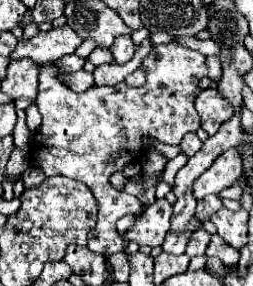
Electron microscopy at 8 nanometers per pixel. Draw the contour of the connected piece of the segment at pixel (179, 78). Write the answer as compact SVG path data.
M166 43L152 47L141 66L146 71L146 83L142 87L130 87L126 83L94 85L82 93L72 91L58 79L56 63L42 65L38 75L40 93L36 107L42 115L42 125L34 137L34 145L31 144L32 165L42 169L48 177L64 175L92 189L98 199L98 223L92 233L88 233L88 249L102 255L126 251L124 239L116 231L116 221L124 215L140 215L142 211L142 203L134 195L110 185L110 175L142 159L140 143L144 135L178 145L184 133L200 127L194 99L200 93L200 79L208 73L206 57L178 43Z

